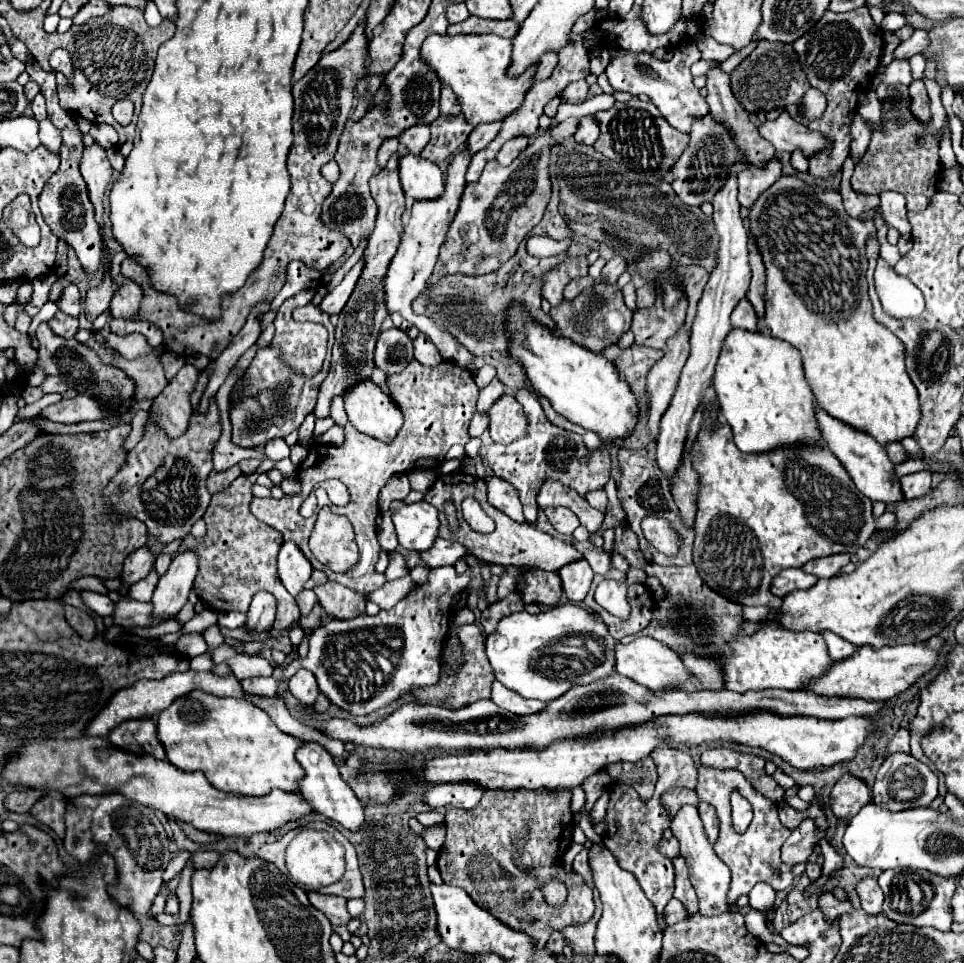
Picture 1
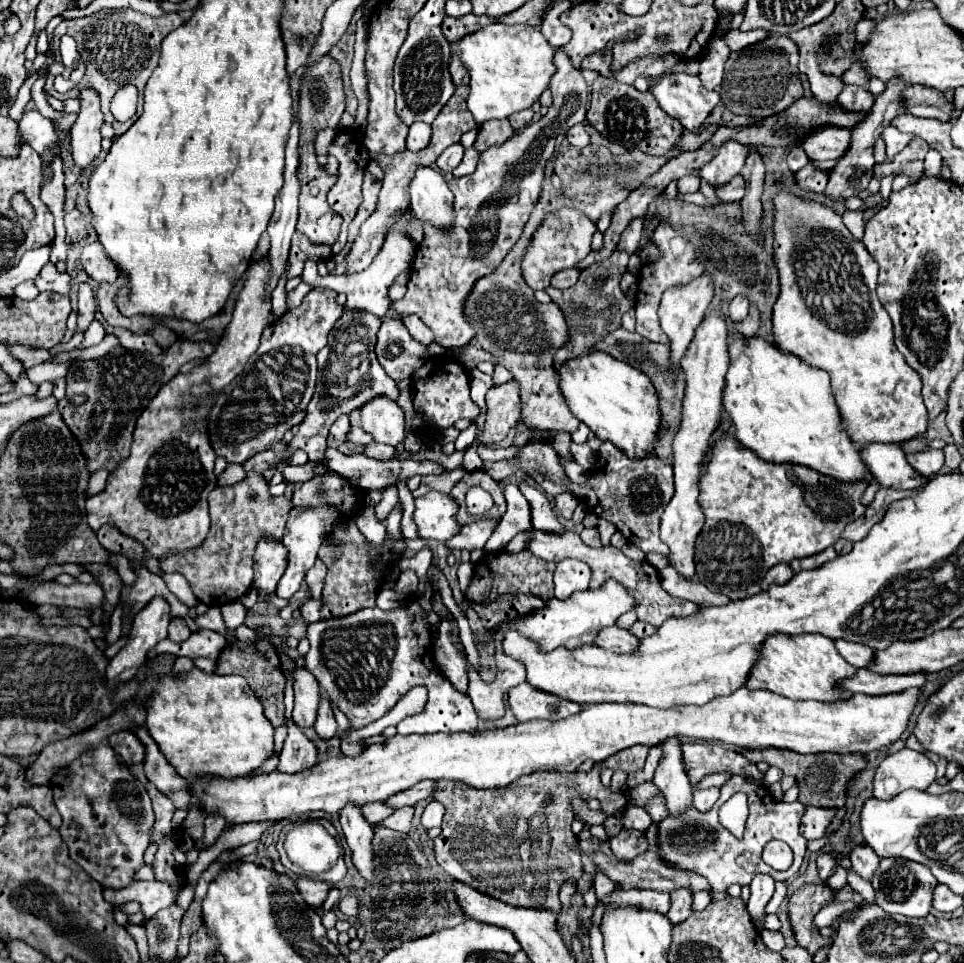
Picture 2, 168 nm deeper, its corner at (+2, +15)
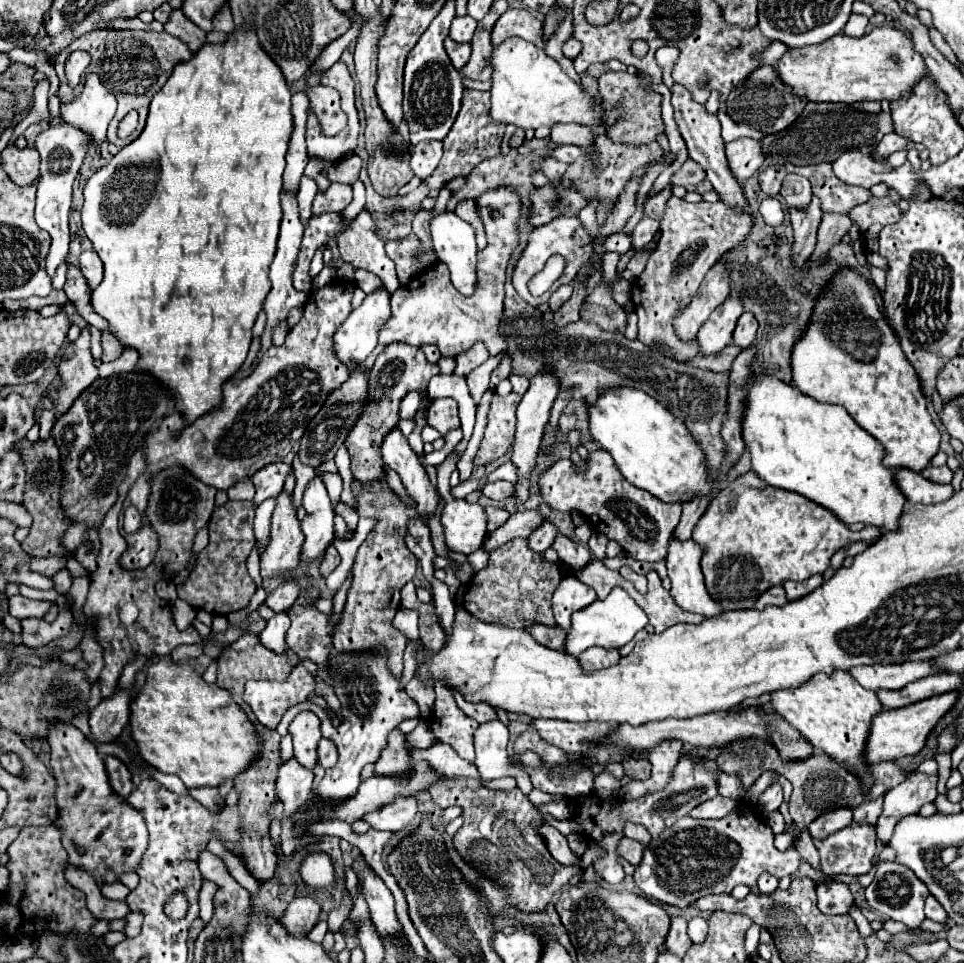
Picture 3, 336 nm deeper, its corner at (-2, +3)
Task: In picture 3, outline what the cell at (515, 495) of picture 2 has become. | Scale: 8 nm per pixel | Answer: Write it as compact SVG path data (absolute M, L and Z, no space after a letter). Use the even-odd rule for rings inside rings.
M552 522L542 524L542 528L536 528L536 530L530 534L530 538L528 538L530 550L534 550L534 552L546 552L546 550L552 546L556 534L558 534L558 528L556 528Z

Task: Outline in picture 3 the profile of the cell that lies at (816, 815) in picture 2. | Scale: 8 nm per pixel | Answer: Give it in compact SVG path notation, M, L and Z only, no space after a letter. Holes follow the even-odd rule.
M836 808L832 812L826 812L824 816L818 816L818 820L814 820L808 830L812 834L812 838L824 840L826 836L846 828L852 822L852 810L850 808Z

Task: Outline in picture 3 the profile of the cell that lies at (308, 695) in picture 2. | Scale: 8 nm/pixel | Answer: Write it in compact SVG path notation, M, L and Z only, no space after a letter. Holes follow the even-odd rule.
M300 712L288 726L288 734L294 744L294 758L306 768L314 770L318 764L318 742L320 742L320 720L312 712Z

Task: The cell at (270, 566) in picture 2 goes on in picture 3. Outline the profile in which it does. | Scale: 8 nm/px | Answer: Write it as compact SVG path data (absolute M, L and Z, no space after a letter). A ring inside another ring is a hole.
M286 490L276 496L276 508L272 514L272 542L260 558L260 574L264 580L276 576L278 572L290 572L298 566L298 556L302 550L302 528L296 518L296 506L292 504L292 494Z

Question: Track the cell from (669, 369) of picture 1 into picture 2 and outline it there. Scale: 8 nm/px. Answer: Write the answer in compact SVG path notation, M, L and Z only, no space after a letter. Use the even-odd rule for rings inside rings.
M700 276L698 280L692 280L686 286L668 288L664 292L658 316L660 316L662 330L670 338L670 362L672 362L672 366L680 366L680 358L684 356L690 340L694 338L694 332L696 332L698 324L702 322L702 318L704 318L704 314L708 310L708 304L712 300L712 290L714 290L712 280L708 276Z

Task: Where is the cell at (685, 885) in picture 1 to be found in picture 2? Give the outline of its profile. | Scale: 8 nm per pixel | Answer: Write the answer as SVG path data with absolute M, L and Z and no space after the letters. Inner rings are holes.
M676 888L670 892L670 898L672 898L672 906L666 916L670 918L672 924L680 924L692 912L692 892L690 888Z

